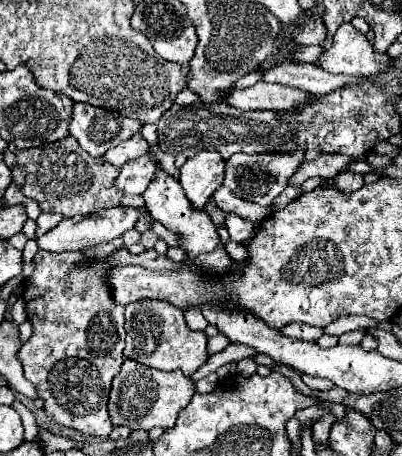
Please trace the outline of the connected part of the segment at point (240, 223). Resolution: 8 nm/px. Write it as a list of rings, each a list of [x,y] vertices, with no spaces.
[[[227,215],[225,227],[229,231],[231,241],[245,241],[245,239],[253,237],[253,233],[255,233],[253,223],[251,221],[245,221],[245,219],[237,217],[237,215]]]

